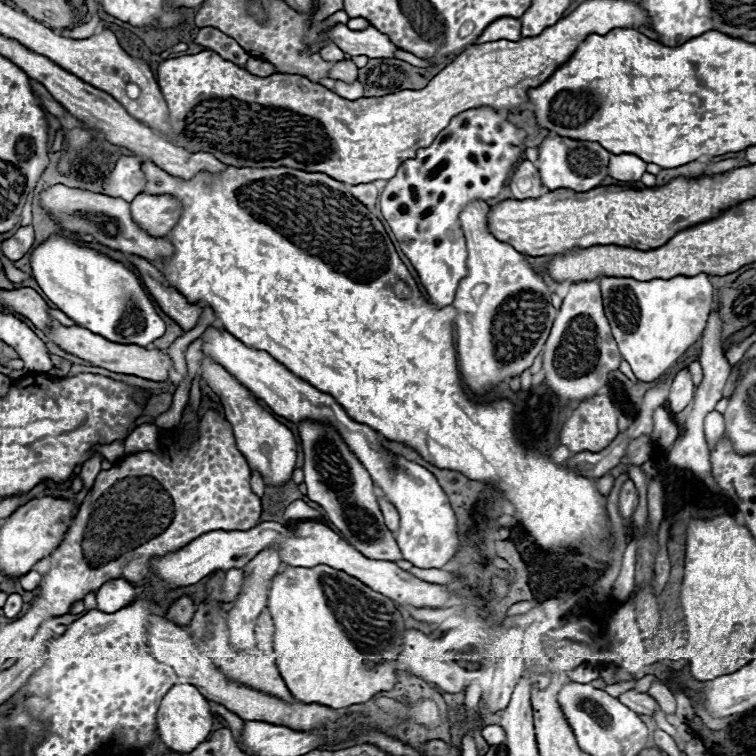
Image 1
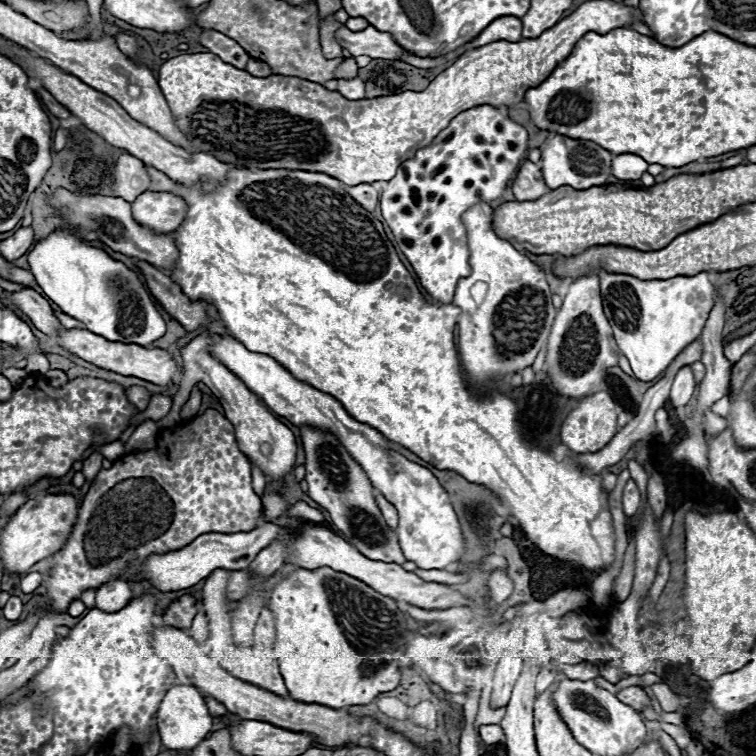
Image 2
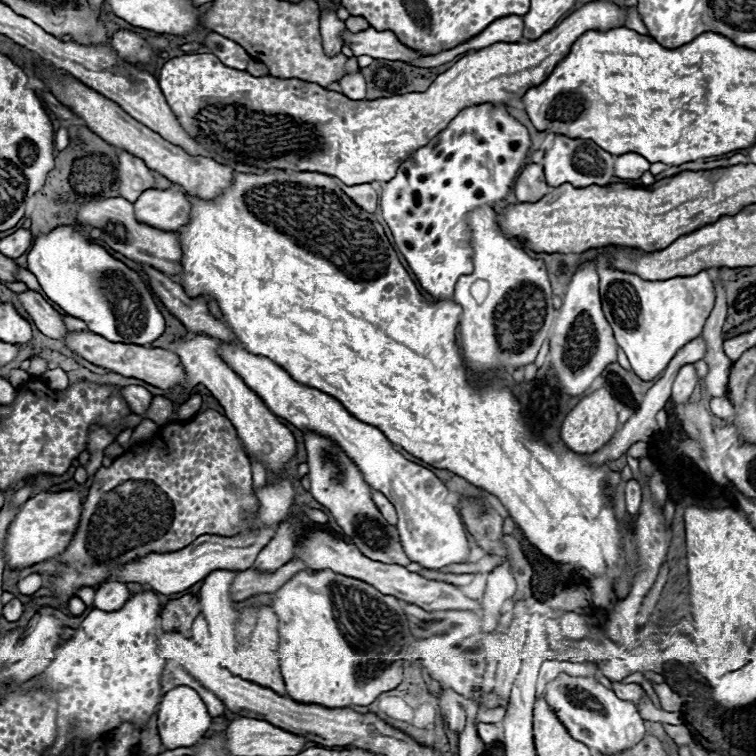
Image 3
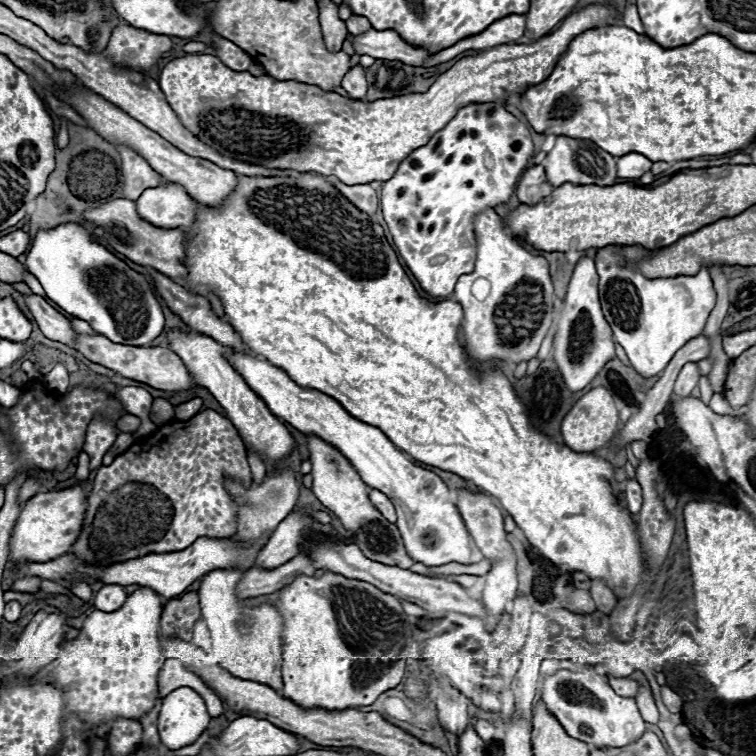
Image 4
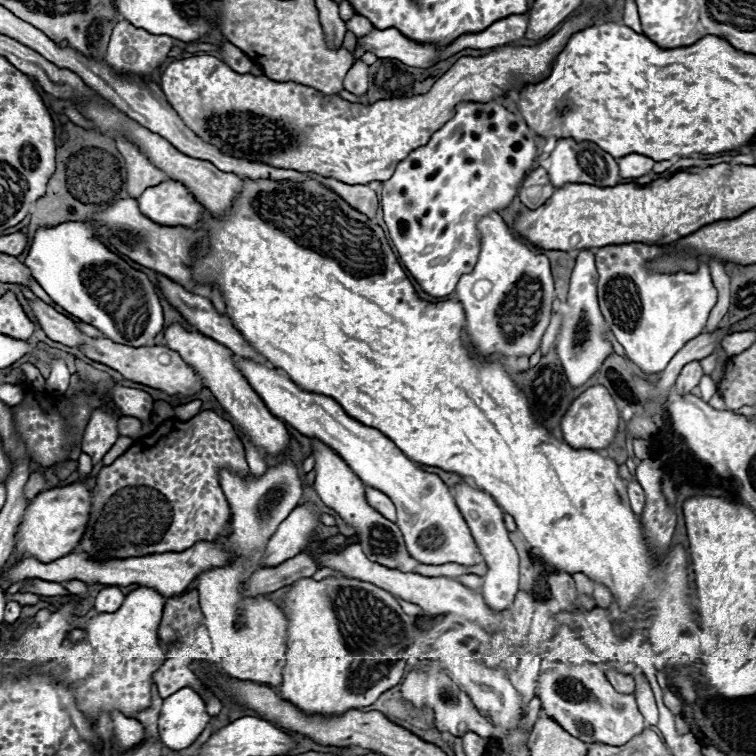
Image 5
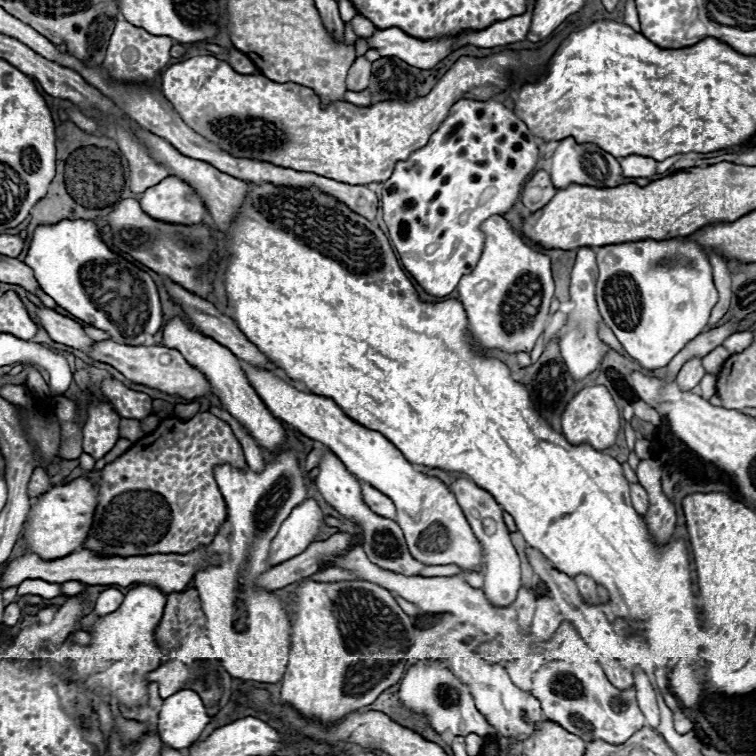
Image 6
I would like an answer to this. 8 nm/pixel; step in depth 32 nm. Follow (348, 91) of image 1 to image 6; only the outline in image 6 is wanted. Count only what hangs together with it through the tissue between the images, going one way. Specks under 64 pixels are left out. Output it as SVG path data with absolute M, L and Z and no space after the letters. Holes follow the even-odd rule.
M364 56L356 58L356 62L352 64L348 78L346 78L346 88L350 92L362 92L368 88L368 78L370 78L370 62L364 60Z

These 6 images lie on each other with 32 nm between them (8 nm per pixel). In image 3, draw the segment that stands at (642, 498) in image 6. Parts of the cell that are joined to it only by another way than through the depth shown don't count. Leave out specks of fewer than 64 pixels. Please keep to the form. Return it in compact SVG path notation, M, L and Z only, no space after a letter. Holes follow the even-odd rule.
M628 480L628 482L626 482L624 500L626 500L626 512L628 512L630 516L638 514L640 504L642 504L642 490L640 490L640 484L638 484L636 480Z

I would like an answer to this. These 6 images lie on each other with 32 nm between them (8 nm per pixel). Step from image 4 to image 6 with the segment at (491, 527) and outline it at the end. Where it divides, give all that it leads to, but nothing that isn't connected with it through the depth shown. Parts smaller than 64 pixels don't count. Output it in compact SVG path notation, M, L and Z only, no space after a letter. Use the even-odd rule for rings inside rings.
M458 478L450 486L450 490L454 492L466 520L470 520L474 536L478 538L478 542L482 544L482 550L484 550L486 574L484 574L482 590L484 590L484 594L492 606L506 608L516 600L516 594L520 590L520 560L518 560L518 554L510 542L510 536L508 536L510 532L502 520L502 508L492 498L492 494L478 488L474 482L470 482L466 478Z

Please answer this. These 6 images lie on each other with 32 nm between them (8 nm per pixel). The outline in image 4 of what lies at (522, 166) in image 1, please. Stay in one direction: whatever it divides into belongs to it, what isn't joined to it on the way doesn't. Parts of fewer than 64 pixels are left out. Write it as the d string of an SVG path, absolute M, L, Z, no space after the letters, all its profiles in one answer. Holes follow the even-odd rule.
M540 164L530 166L524 170L524 174L518 180L516 186L516 196L522 204L536 204L540 202L544 196L548 196L554 188L546 182L546 174L544 168Z

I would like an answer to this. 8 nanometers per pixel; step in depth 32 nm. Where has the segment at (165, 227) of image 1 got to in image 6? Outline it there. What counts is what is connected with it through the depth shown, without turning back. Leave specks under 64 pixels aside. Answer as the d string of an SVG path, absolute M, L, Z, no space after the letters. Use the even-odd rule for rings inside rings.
M168 176L160 184L148 188L140 198L140 206L150 218L168 224L192 226L204 222L208 216L198 194L174 176Z

